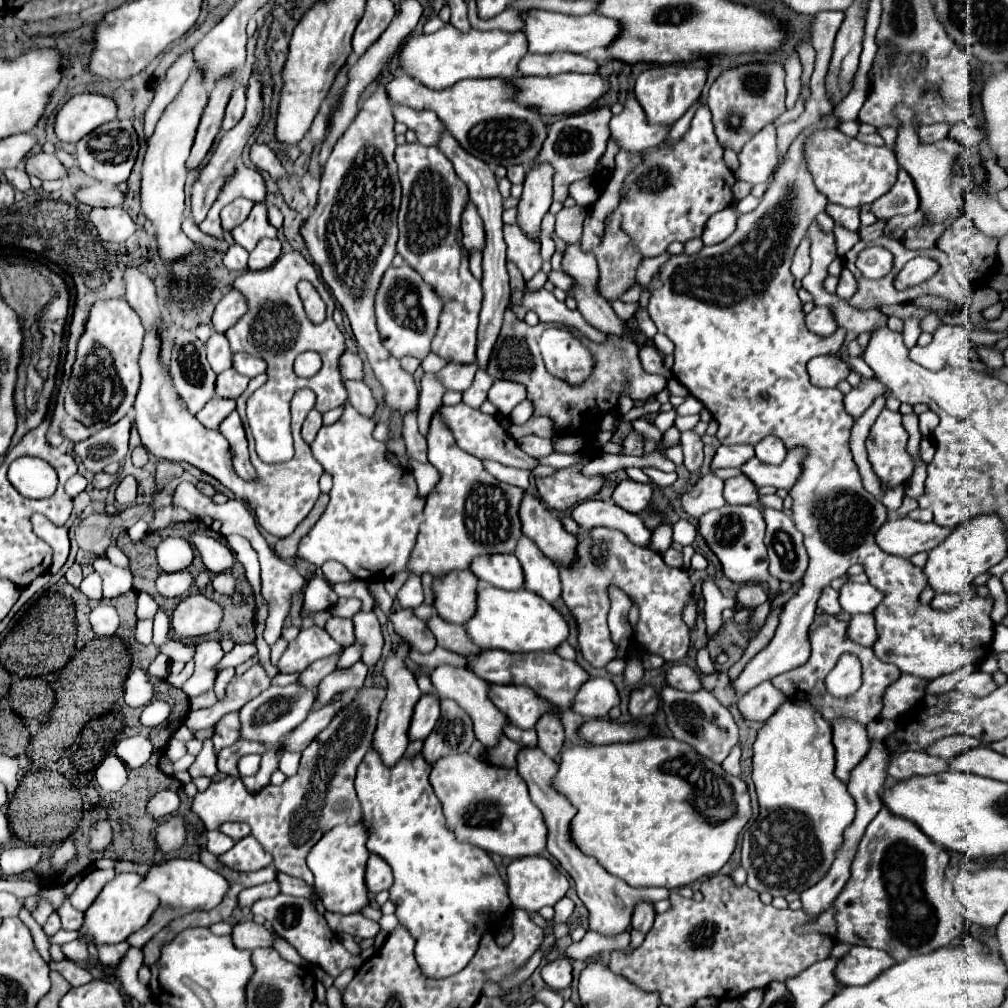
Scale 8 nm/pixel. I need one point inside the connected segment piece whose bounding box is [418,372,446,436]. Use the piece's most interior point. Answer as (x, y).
(431, 389)

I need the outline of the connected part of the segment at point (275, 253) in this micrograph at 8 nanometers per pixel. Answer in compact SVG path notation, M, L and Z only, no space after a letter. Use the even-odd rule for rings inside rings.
M264 238L256 244L256 248L250 252L248 270L266 270L270 268L278 256L280 256L280 240L278 238Z

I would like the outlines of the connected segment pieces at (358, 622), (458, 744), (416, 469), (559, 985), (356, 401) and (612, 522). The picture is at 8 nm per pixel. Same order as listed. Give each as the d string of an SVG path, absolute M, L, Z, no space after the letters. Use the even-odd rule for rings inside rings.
M358 612L354 618L354 644L362 644L362 662L372 668L380 656L382 656L382 648L384 648L384 636L382 636L382 628L380 622L376 620L374 612Z
M440 700L440 712L440 720L436 722L434 732L424 740L422 748L422 756L430 766L444 756L468 752L474 742L472 722L454 700Z
M408 456L408 464L410 464L410 472L412 472L414 478L416 478L420 496L428 496L430 490L438 484L440 474L438 474L428 462L418 462L418 460L414 460L414 458L410 458L410 456Z
M558 958L542 968L542 978L552 990L564 990L572 982L572 964L568 958Z
M346 382L348 388L348 398L350 404L366 418L374 418L376 416L376 400L370 392L370 388L364 382Z
M584 500L572 510L572 518L582 526L582 528L594 528L594 526L610 526L626 532L626 536L642 546L650 548L650 530L644 528L642 520L636 514L630 514L622 508L618 508L612 502L604 500Z

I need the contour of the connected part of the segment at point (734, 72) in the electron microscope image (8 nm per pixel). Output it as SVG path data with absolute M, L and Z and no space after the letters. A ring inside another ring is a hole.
M740 64L724 70L708 92L708 108L712 112L714 132L718 142L724 148L732 148L740 152L742 144L750 140L756 132L760 132L766 124L772 124L778 116L784 114L784 98L786 98L786 70L782 64Z

